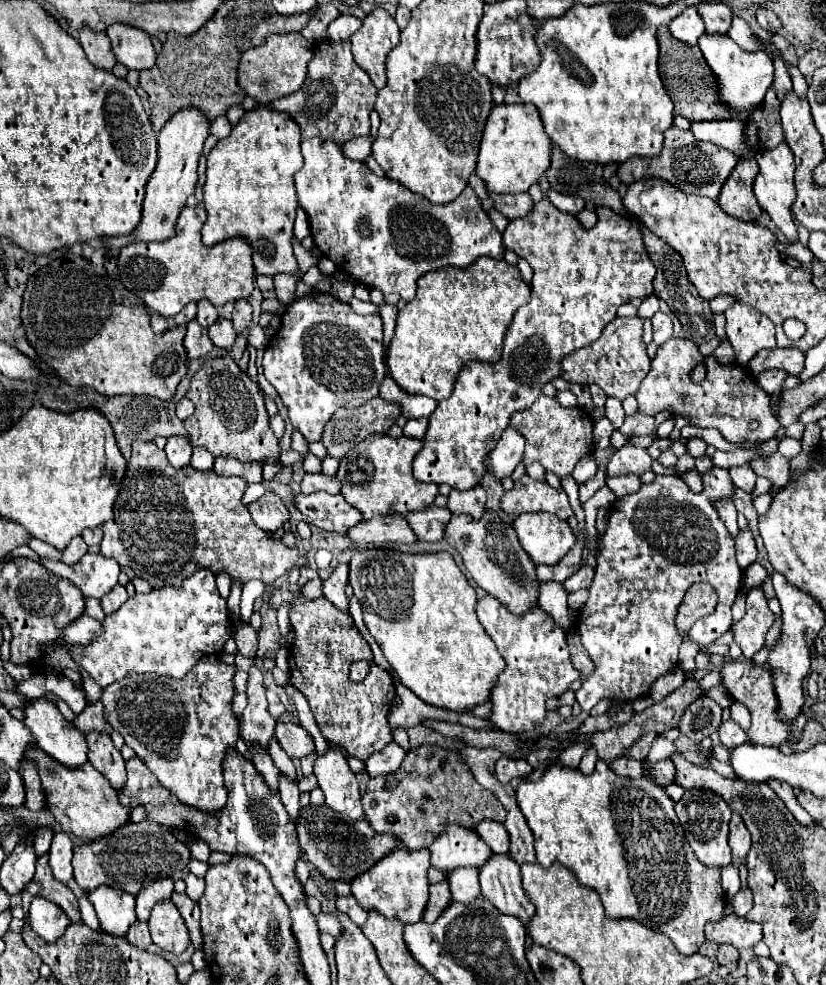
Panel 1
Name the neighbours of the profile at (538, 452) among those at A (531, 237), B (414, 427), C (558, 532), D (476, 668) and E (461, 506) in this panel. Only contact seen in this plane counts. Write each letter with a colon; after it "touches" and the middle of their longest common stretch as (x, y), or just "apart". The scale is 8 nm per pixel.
A: touches (523, 409)
B: apart
C: apart
D: apart
E: apart

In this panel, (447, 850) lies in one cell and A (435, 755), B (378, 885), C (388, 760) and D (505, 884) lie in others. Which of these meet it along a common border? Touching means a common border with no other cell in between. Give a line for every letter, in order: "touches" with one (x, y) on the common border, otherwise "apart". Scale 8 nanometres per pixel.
A: touches (446, 827)
B: touches (430, 857)
C: apart
D: touches (487, 862)

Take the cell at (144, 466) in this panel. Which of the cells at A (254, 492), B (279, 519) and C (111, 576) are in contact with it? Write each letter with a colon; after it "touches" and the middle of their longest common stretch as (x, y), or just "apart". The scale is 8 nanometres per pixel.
A: touches (241, 494)
B: touches (256, 523)
C: touches (111, 558)

